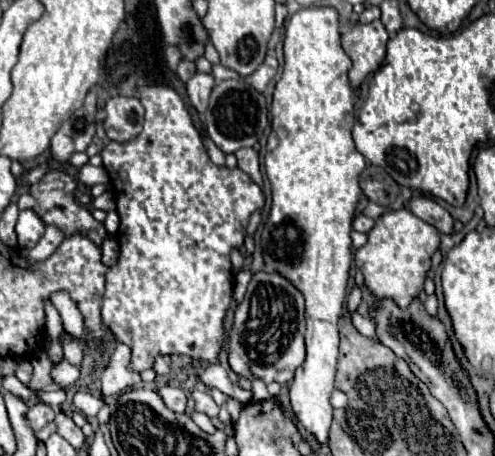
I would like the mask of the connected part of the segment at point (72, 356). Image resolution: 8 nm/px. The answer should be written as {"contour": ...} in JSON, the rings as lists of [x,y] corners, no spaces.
{"contour":[[[66,341],[64,345],[62,345],[62,349],[64,349],[64,359],[68,361],[68,363],[72,363],[74,367],[82,367],[82,349],[80,349],[80,345],[76,343],[76,341]]]}

